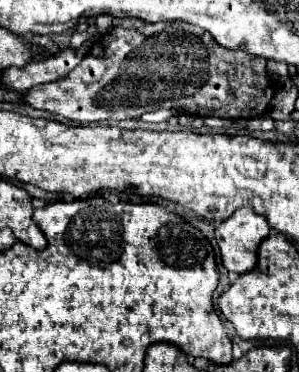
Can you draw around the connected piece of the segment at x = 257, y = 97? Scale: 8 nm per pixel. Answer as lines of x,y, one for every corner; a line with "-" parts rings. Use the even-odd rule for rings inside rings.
184,21
146,23
142,29
122,29
110,31
108,35
100,35
76,69
72,69
66,77
54,83
32,87
24,93
22,99
34,109
44,109
82,125
108,119
138,119
142,111
156,109
172,109
198,117
256,117
266,111
272,99
274,83
266,73
266,59
250,59
252,67
224,67
224,49
204,29
188,25

